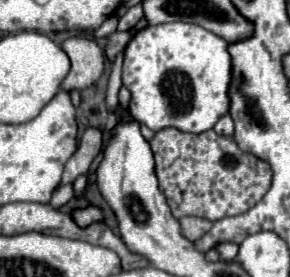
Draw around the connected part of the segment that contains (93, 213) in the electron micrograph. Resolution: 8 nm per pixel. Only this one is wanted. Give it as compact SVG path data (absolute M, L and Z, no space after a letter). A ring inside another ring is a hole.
M86 206L86 208L76 208L72 210L72 220L76 220L76 224L80 224L80 228L88 228L88 224L94 222L104 222L104 212L100 206Z

